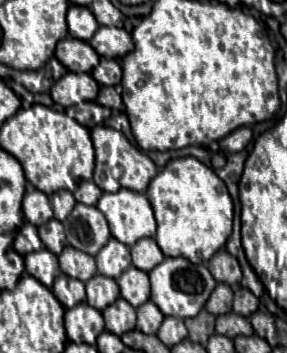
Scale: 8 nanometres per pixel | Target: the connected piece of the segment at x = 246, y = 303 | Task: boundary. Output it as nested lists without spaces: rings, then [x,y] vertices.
[[[245,287],[235,289],[235,297],[233,297],[233,311],[235,311],[237,315],[249,317],[253,311],[257,311],[257,305],[259,305],[259,301],[257,301],[257,297],[255,297],[249,289],[245,289]]]

